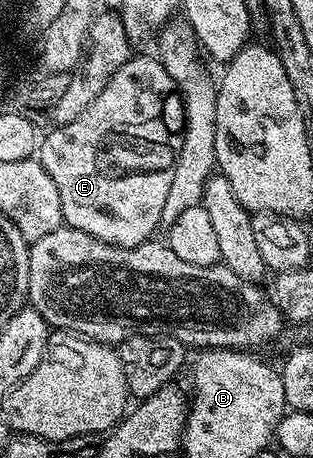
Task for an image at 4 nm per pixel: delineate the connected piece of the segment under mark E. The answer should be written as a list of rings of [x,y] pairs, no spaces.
[[[129,57],[127,64],[123,64],[123,68],[119,68],[119,72],[115,72],[115,76],[111,76],[111,80],[107,80],[107,88],[103,88],[103,92],[99,92],[99,97],[91,104],[91,108],[87,108],[87,112],[83,112],[83,116],[79,116],[66,126],[54,125],[53,131],[46,138],[44,135],[39,146],[39,161],[43,164],[43,168],[47,168],[47,176],[51,176],[51,180],[55,180],[55,188],[59,188],[64,225],[75,228],[79,232],[87,232],[107,244],[115,244],[128,250],[133,246],[150,241],[156,235],[153,233],[156,232],[157,226],[162,225],[163,204],[167,204],[167,191],[171,189],[171,176],[175,176],[177,151],[181,149],[182,131],[179,129],[179,124],[184,123],[185,120],[185,107],[177,86],[171,80],[167,68],[163,68],[160,57],[152,57]]]

